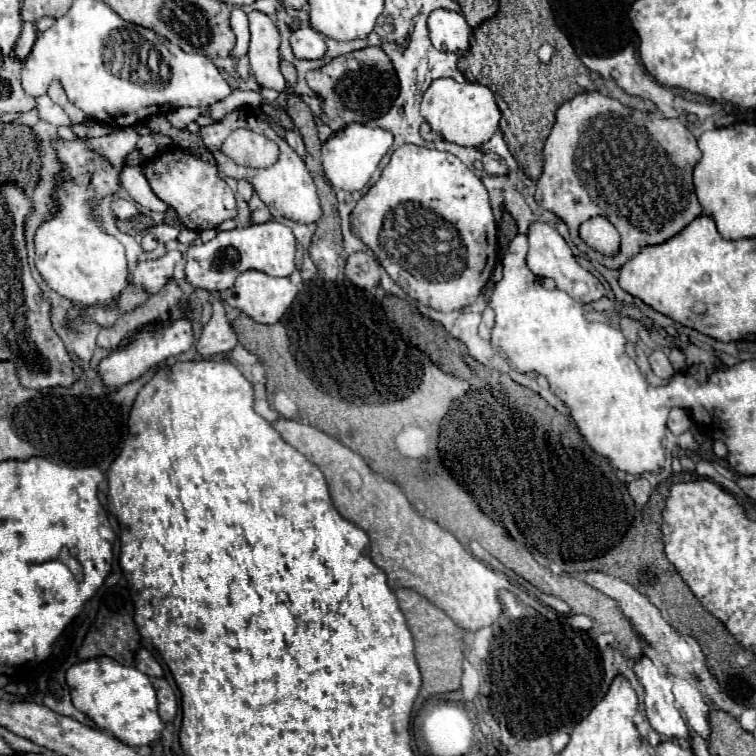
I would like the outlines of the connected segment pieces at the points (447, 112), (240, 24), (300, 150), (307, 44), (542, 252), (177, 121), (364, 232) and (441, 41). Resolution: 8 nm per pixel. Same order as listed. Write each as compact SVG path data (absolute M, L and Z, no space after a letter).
M440 78L424 92L422 116L430 124L432 132L458 146L480 146L488 142L500 122L500 110L494 102L494 94L486 86L472 82L460 84L452 78Z
M234 6L230 10L230 26L238 38L236 48L234 48L234 60L238 60L240 56L244 56L248 52L248 42L250 42L250 32L248 32L248 18L246 12L238 6Z
M288 130L288 132L286 132L286 142L296 150L296 154L298 154L298 156L302 156L302 158L304 158L306 148L304 148L304 142L302 142L302 138L300 138L300 134L298 134L296 130Z
M302 26L292 32L290 46L296 58L302 60L320 60L326 54L326 40L320 32L310 26Z
M534 222L530 226L528 240L530 240L530 250L528 250L528 258L526 258L528 260L528 268L538 278L552 278L560 290L564 290L576 302L582 302L582 304L596 302L596 300L600 300L606 294L602 282L596 276L592 276L588 270L584 270L580 264L576 264L570 246L564 242L564 238L558 234L556 228L552 228L546 222Z
M178 108L178 110L172 110L168 114L168 122L174 126L174 128L180 128L180 130L186 130L186 126L190 122L194 122L198 116L202 116L206 112L206 108Z
M404 144L390 156L376 184L356 202L350 214L352 232L376 254L390 278L416 302L452 312L472 304L496 264L496 220L482 180L460 158L416 144Z
M442 8L434 10L428 18L428 30L434 48L452 54L462 54L468 50L472 28L462 14Z

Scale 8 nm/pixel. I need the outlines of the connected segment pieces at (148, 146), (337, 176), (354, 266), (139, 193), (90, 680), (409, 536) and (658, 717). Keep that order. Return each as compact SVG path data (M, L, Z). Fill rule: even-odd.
M140 136L140 140L138 140L138 144L136 144L136 148L140 150L140 154L142 156L152 156L152 154L156 154L156 142L152 140L152 136Z
M364 124L346 126L344 130L336 132L332 138L328 138L322 144L322 166L324 166L326 178L336 190L346 190L346 192L362 190L372 178L374 170L378 168L378 162L382 160L382 156L390 150L392 142L394 142L394 136L388 130L370 128Z
M354 252L346 262L346 278L362 290L372 290L380 284L380 266L368 252Z
M126 166L122 176L120 176L122 188L144 208L152 210L152 212L166 212L166 204L152 192L144 170L140 166Z
M98 656L70 666L66 682L70 686L74 706L90 716L98 728L112 732L120 742L128 746L146 746L160 738L164 722L158 716L156 690L148 676L134 666L124 666L108 656Z
M280 418L274 428L290 446L322 470L336 510L370 536L370 556L376 566L386 572L392 590L396 590L398 584L416 590L444 610L460 628L472 632L492 626L498 620L502 614L502 604L498 600L500 590L514 592L524 604L534 606L540 612L542 604L538 600L530 598L524 588L512 584L504 574L494 572L484 562L476 560L448 530L420 516L402 490L394 482L372 472L360 454L310 424ZM350 470L356 470L356 486L348 480Z
M646 656L636 660L632 668L646 690L644 704L646 704L646 716L650 720L650 726L658 734L664 734L670 738L684 738L690 742L688 726L682 720L682 714L678 712L678 708L674 706L672 680L668 676L662 676L660 670Z

